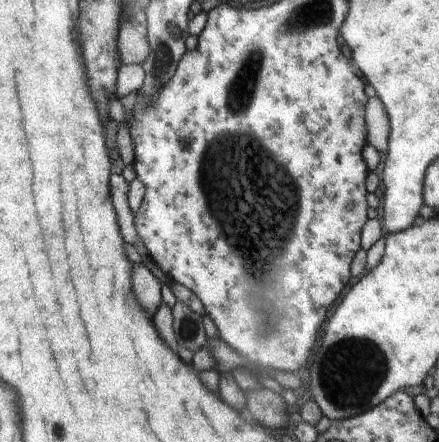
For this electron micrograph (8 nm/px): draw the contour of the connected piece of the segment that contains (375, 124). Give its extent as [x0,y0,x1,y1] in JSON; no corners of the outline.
[365,93,391,153]

